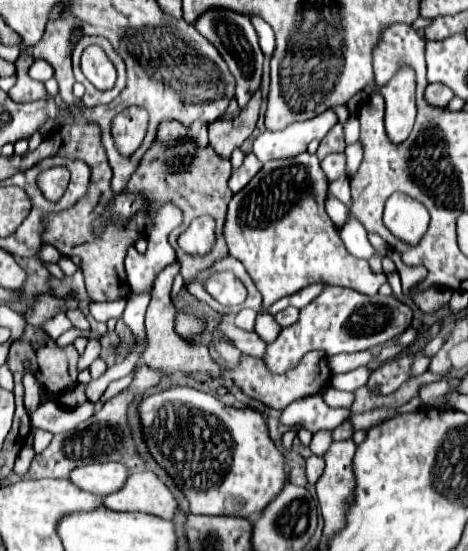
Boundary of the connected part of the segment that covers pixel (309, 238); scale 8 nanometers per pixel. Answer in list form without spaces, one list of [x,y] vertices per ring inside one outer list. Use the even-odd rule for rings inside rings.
[[[300,153],[292,159],[266,163],[252,181],[238,191],[230,205],[224,225],[228,253],[242,261],[248,275],[262,293],[264,311],[258,313],[254,330],[267,343],[273,342],[280,325],[266,309],[278,299],[298,293],[312,283],[348,287],[364,295],[376,295],[386,275],[374,275],[366,259],[358,259],[344,247],[340,231],[326,213],[328,179],[320,169],[320,159]]]

